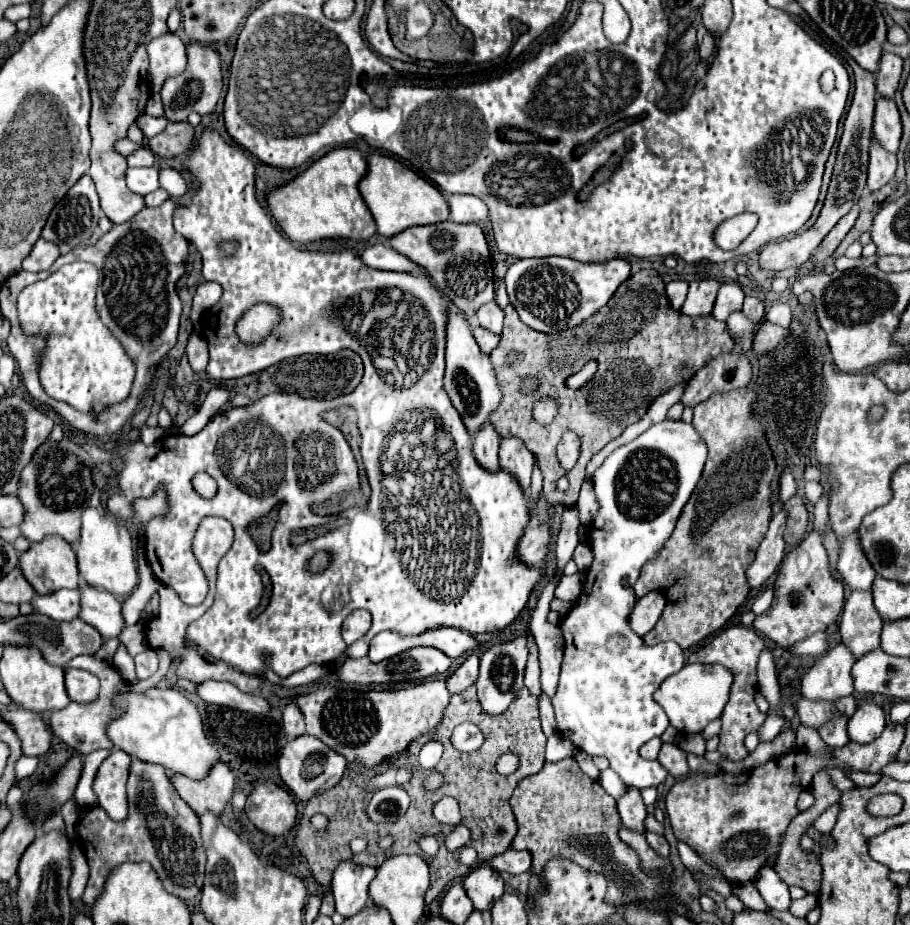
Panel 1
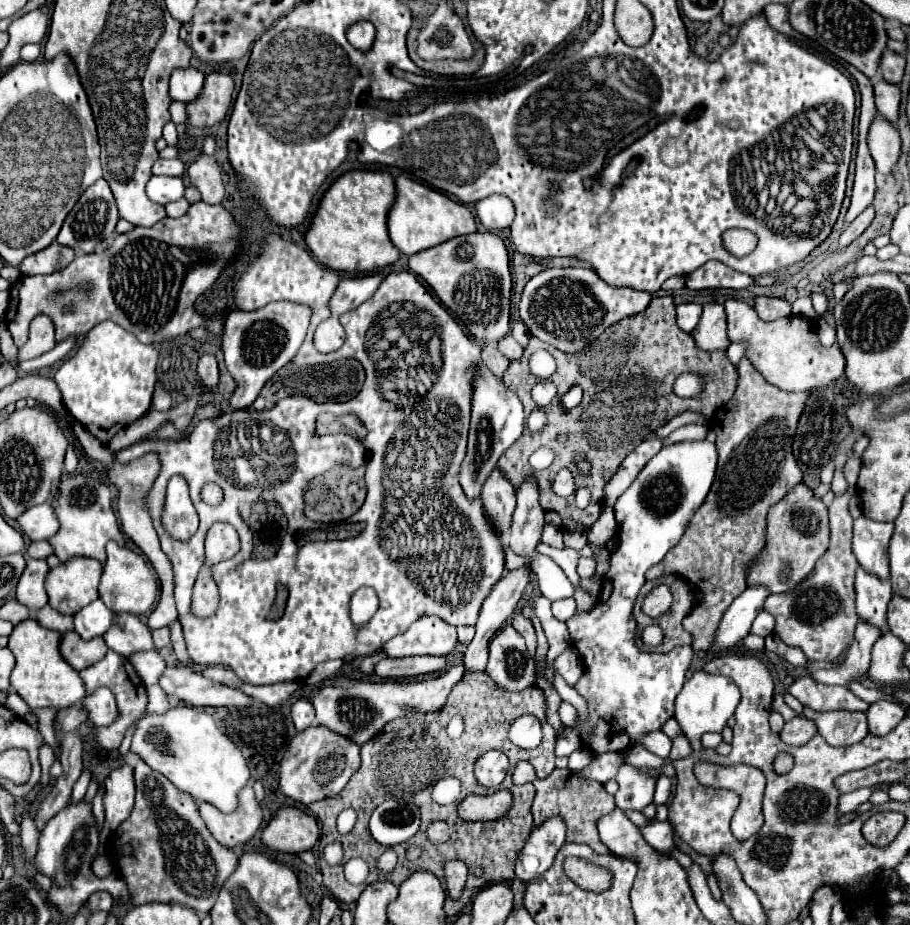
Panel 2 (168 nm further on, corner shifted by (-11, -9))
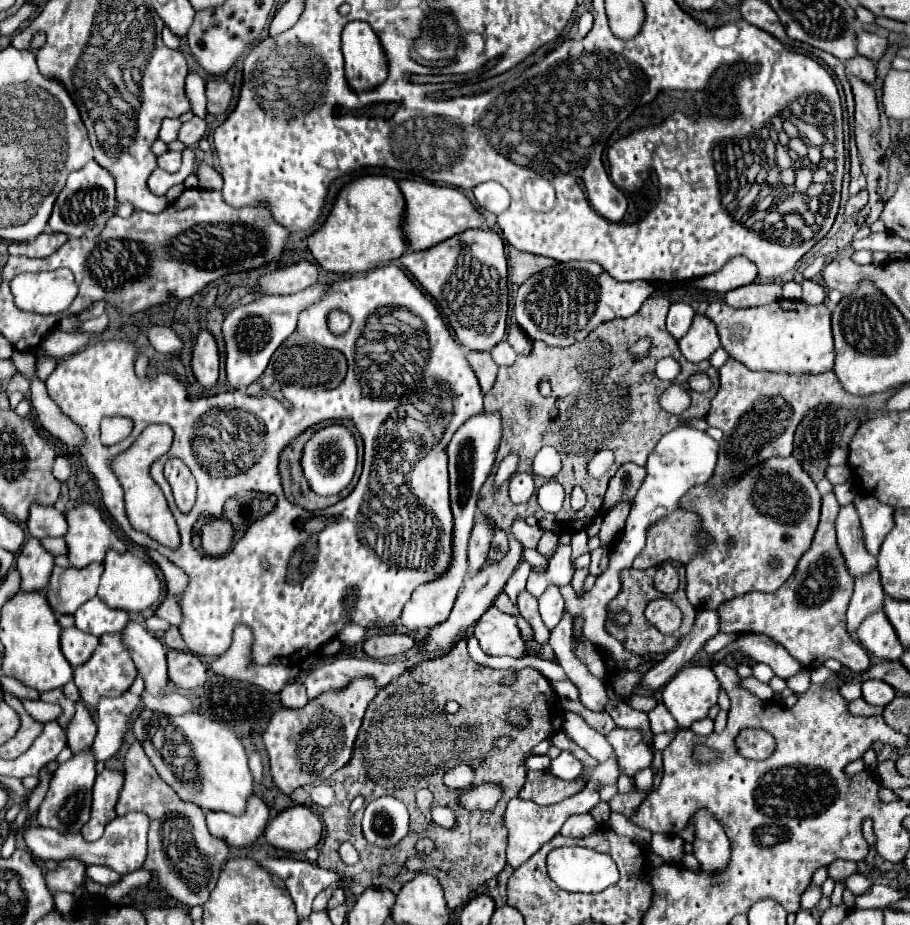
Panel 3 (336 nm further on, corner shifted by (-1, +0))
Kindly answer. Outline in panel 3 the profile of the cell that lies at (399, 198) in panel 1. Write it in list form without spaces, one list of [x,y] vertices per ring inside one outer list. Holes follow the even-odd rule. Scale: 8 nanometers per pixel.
[[[403,178],[399,180],[399,188],[405,196],[405,216],[401,222],[401,232],[409,250],[425,250],[427,246],[435,246],[453,234],[459,234],[467,228],[485,228],[483,216],[473,208],[469,198],[457,188],[439,186],[433,182],[417,182]]]

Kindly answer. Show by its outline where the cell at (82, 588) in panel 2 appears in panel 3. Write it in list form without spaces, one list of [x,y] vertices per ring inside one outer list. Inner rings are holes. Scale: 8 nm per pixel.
[[[93,562],[85,568],[61,568],[55,566],[45,590],[47,602],[55,614],[73,614],[81,602],[87,602],[97,594],[99,576],[103,566]]]

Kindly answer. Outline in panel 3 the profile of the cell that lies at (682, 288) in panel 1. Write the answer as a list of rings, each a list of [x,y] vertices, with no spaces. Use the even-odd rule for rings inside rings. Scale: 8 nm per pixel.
[[[673,302],[669,306],[669,314],[667,314],[667,330],[673,334],[673,338],[681,338],[685,336],[685,332],[691,326],[693,320],[693,308],[685,302]]]

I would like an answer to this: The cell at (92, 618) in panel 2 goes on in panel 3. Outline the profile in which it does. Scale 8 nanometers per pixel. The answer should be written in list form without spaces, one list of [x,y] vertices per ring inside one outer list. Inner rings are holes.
[[[99,598],[87,600],[83,606],[75,610],[73,616],[75,626],[93,636],[101,636],[107,632],[121,632],[129,622],[129,614],[125,610],[113,610],[105,606]]]

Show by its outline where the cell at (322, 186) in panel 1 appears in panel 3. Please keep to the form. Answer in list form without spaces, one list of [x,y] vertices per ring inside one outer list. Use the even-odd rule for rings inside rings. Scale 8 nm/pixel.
[[[357,176],[339,190],[323,226],[309,236],[309,250],[321,268],[341,274],[367,272],[381,264],[389,264],[391,260],[397,260],[405,250],[403,234],[399,230],[403,206],[403,194],[391,176]]]

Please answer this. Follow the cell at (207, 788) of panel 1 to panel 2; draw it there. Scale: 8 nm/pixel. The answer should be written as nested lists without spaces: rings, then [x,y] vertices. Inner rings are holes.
[[[251,785],[239,793],[239,807],[235,813],[225,815],[209,803],[201,803],[199,811],[211,835],[215,835],[215,839],[229,849],[245,845],[263,825],[263,809],[255,799]]]

